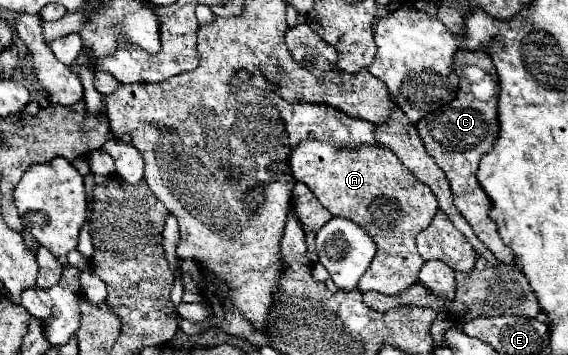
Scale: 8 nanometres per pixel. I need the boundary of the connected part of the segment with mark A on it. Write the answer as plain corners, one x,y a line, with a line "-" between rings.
302,141
290,155
290,171
304,183
324,209
336,217
348,217
364,227
378,245
376,257
358,281
358,291
394,295
418,281
424,259
416,251
416,235
424,231
438,211
432,189
418,183
400,159
382,145
360,145
356,149
336,147
328,141

